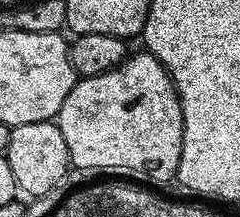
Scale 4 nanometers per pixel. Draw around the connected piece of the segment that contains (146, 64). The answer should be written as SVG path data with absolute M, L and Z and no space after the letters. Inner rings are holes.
M148 52L140 53L130 53L121 65L99 76L78 77L71 92L67 92L67 100L63 100L63 108L59 108L55 121L67 143L70 167L91 168L98 175L138 184L172 183L183 148L181 98L158 58Z

